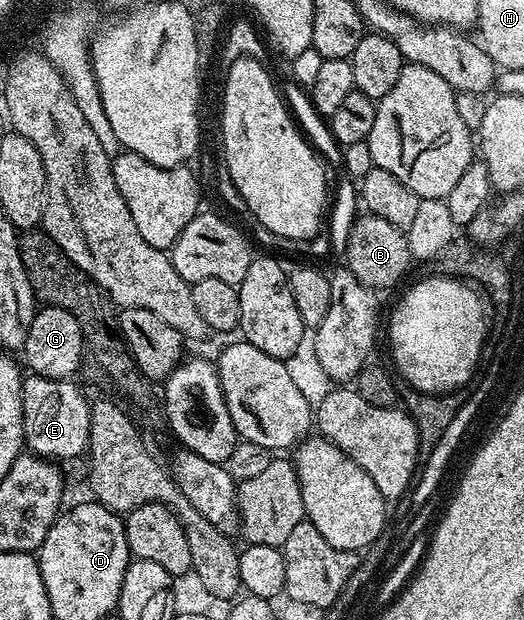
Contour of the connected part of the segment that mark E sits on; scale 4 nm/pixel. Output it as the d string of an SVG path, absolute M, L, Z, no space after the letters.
M28 376L24 378L24 391L22 392L22 408L24 409L24 445L33 454L39 454L41 458L49 460L61 460L60 458L76 458L85 453L88 449L88 437L90 436L90 412L92 407L90 405L90 398L87 398L78 387L75 386L75 381L62 379L44 379L35 376Z

